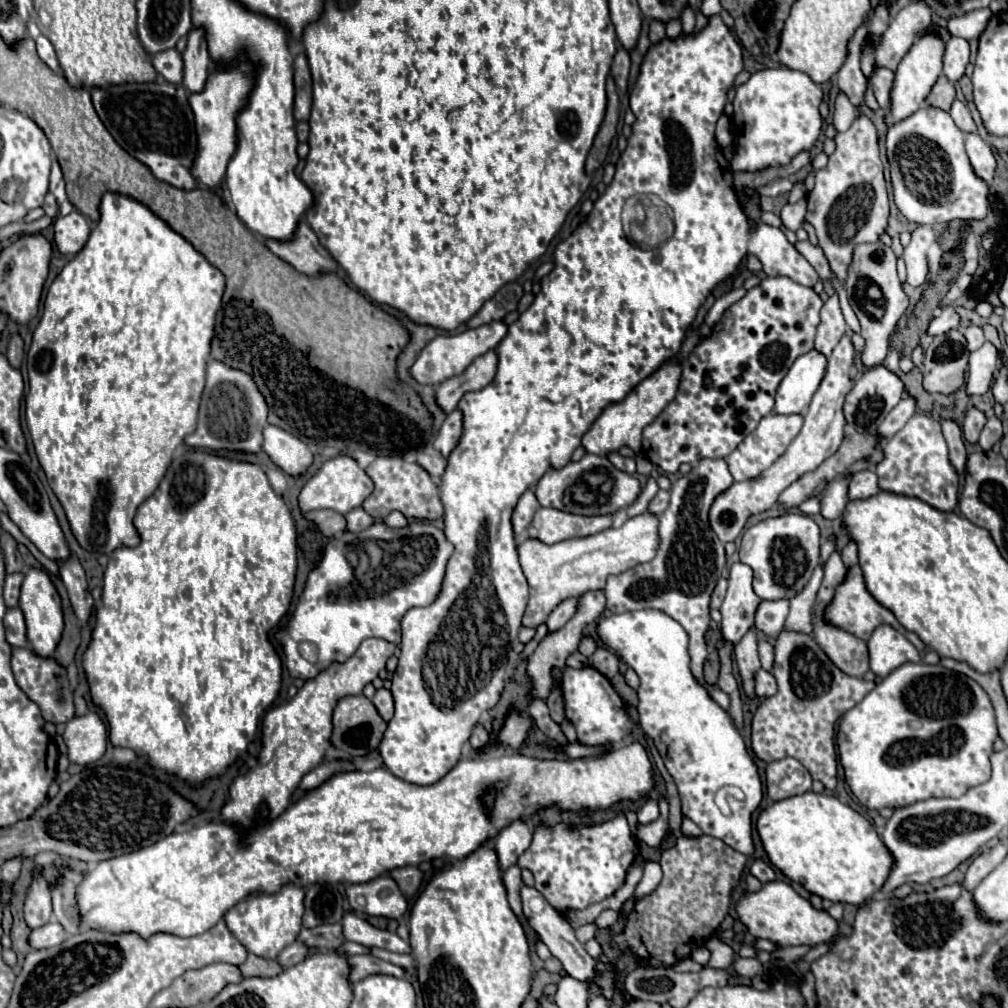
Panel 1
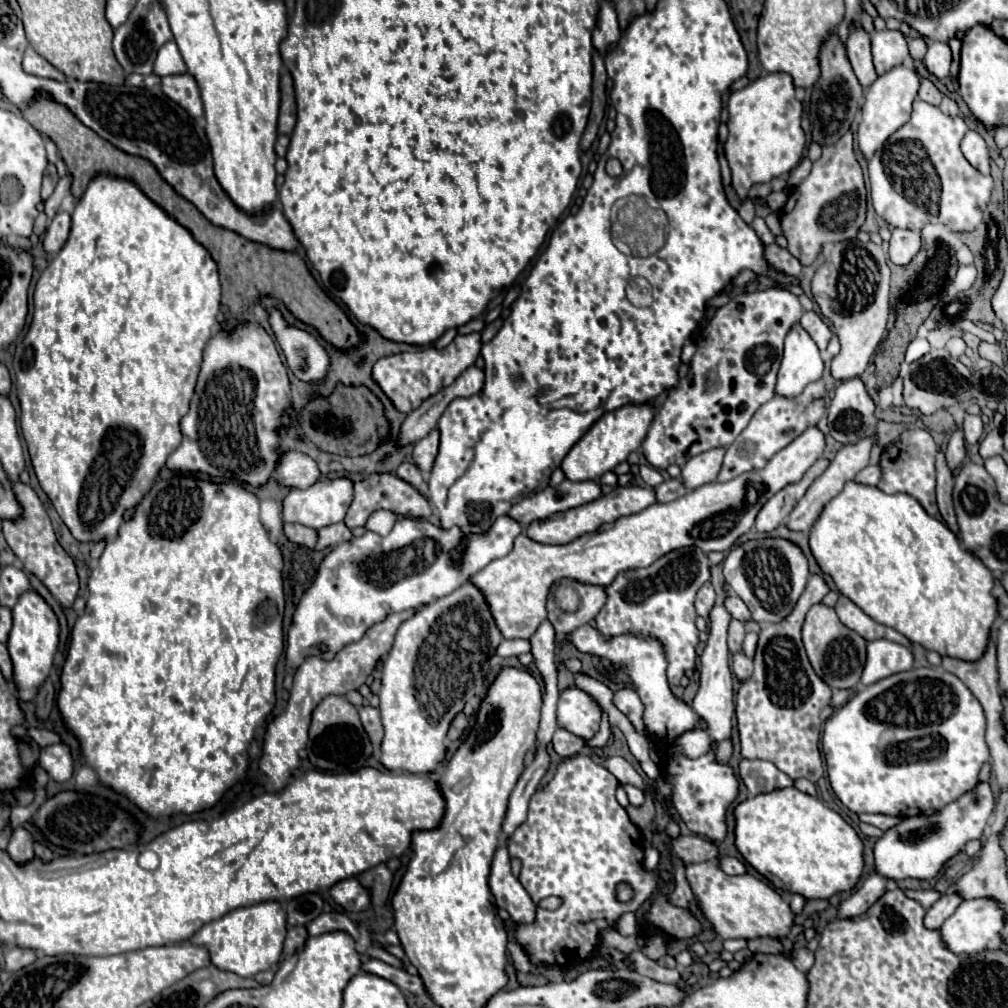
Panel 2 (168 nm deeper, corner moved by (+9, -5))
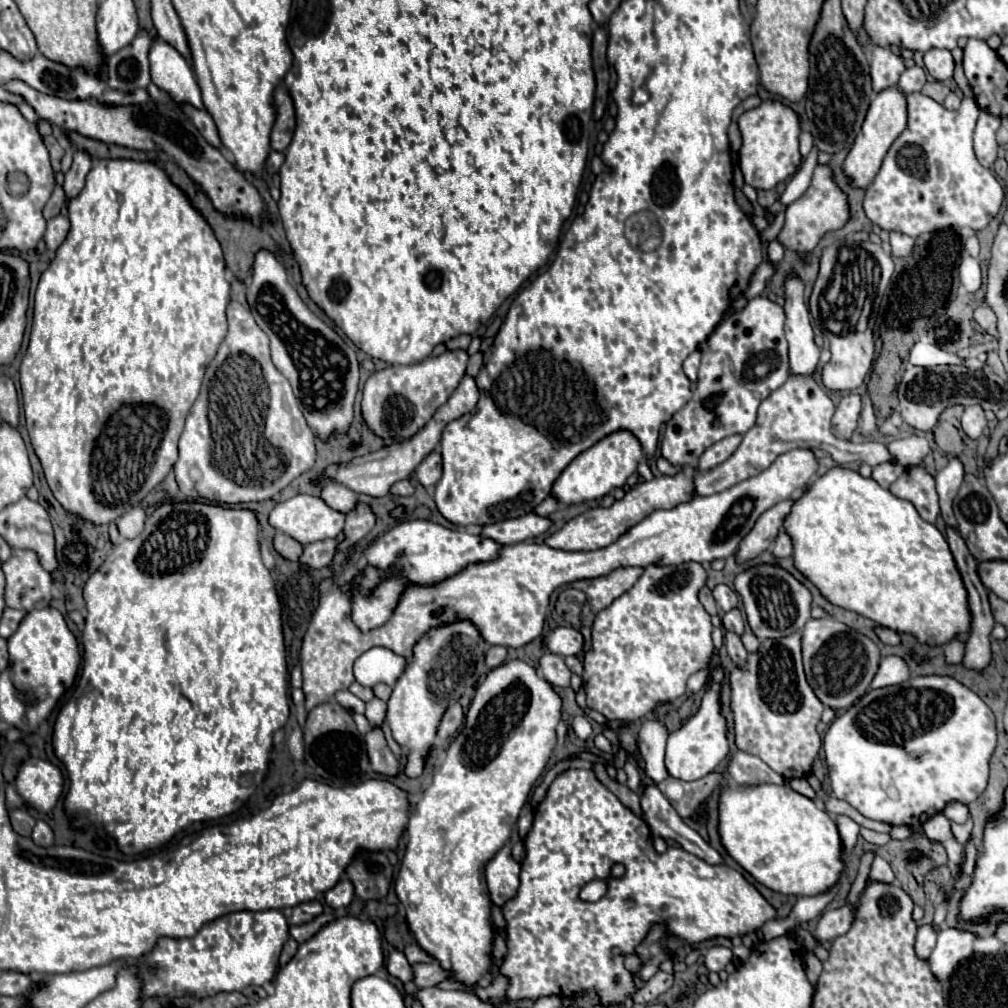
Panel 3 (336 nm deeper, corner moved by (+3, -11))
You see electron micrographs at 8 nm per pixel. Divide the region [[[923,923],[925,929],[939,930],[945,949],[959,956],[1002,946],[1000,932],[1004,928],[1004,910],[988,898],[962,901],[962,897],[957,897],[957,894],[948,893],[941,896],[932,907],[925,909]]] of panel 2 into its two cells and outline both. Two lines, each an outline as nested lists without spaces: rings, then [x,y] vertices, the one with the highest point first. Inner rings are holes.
[[[948,893],[946,896],[941,896],[932,907],[925,909],[923,918],[925,929],[939,930],[962,902],[962,897],[957,897],[957,894]]]
[[[986,898],[960,903],[954,913],[942,924],[939,931],[945,949],[963,956],[980,952],[986,948],[1002,946],[1000,941],[1002,928],[1004,928],[1004,910],[1001,910],[1000,905],[997,905],[995,901]]]

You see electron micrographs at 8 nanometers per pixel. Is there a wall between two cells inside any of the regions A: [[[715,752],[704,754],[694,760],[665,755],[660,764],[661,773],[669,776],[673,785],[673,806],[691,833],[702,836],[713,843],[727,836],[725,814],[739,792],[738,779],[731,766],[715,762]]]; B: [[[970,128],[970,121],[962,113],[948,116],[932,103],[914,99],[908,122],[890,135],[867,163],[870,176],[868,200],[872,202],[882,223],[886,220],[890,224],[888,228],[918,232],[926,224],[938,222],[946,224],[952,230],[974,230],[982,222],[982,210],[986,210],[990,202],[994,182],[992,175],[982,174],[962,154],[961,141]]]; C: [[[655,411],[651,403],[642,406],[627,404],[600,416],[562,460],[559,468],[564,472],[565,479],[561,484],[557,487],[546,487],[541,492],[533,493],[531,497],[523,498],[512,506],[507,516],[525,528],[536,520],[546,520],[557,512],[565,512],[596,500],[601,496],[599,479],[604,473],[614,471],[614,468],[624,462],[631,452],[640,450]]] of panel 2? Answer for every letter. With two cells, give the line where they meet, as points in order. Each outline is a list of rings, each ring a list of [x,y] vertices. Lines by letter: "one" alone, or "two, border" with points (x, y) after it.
A: one
B: one
C: two, border (565, 479), (574, 481), (595, 480), (597, 482)

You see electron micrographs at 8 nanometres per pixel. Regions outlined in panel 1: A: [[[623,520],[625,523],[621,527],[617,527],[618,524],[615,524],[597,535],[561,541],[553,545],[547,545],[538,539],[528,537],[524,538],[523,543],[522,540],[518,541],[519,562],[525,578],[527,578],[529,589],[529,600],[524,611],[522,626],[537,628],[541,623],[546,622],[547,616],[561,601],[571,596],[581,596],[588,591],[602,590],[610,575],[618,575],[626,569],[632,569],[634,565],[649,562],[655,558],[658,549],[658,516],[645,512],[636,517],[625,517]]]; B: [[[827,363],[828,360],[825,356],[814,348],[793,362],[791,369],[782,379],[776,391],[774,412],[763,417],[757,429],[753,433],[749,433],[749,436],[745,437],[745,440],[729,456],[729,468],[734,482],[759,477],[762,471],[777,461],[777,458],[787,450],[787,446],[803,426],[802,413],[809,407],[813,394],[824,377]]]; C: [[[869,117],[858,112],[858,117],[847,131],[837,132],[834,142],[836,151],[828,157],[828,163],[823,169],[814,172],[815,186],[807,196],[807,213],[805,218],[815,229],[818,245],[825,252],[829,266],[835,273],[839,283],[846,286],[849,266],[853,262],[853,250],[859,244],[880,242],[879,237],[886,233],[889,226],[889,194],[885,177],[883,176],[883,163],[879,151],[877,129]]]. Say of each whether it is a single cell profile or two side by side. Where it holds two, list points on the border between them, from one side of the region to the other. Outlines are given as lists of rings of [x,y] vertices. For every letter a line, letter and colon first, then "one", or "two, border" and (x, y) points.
A: one
B: two, border (774, 412), (782, 415), (801, 414)
C: one

